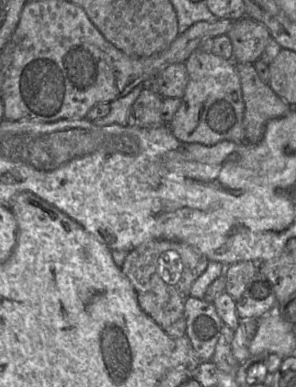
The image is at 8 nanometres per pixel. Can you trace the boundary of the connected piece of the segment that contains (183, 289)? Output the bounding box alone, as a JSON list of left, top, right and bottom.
[120,240,209,329]

